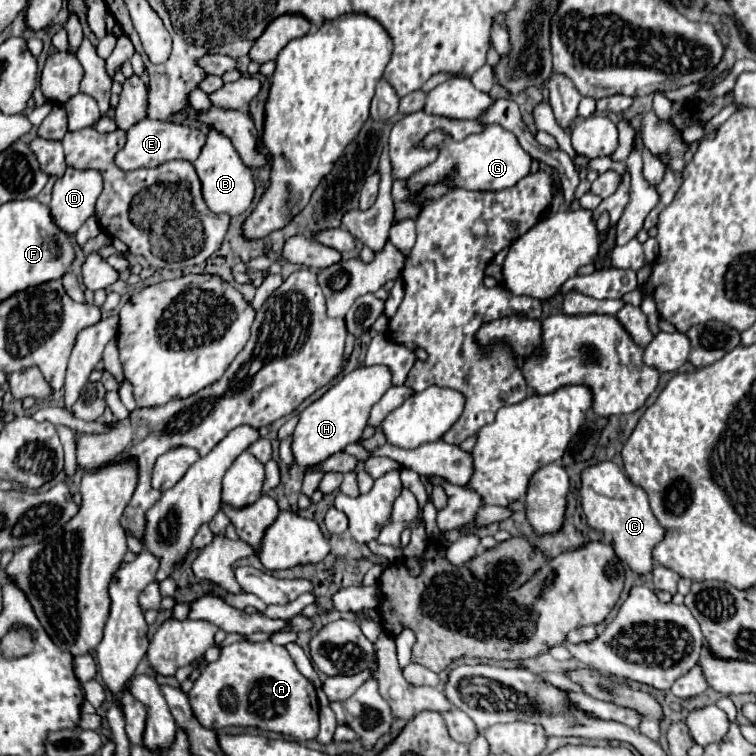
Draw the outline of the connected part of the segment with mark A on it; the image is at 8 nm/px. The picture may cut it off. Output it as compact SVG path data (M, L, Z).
M241 641L223 647L219 659L201 669L187 699L193 717L207 729L223 729L229 725L259 727L301 741L315 739L319 733L319 703L315 687L297 671L287 649L271 641Z

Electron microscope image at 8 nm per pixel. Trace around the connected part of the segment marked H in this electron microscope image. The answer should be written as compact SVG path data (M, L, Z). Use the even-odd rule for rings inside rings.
M383 365L359 367L341 377L323 397L313 401L307 409L299 413L299 423L291 437L291 451L295 463L301 467L311 467L333 453L341 453L349 443L359 441L363 429L367 427L371 407L383 397L391 387L391 371Z

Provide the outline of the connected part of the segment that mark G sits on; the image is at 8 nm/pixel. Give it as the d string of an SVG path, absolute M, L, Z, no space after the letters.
M483 125L483 131L475 135L467 135L463 141L451 139L445 131L431 131L421 143L421 147L431 149L431 147L441 147L439 157L427 165L425 169L417 171L407 179L407 189L411 191L411 199L415 199L423 187L435 185L435 183L445 183L449 189L451 187L463 187L469 191L501 191L513 187L517 181L521 181L529 173L531 157L515 135L511 131L499 127L499 125Z

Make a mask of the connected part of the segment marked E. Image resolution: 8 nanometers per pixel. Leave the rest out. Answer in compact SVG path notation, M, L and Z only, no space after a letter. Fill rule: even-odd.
M143 119L127 131L127 143L115 155L115 165L123 171L133 171L133 169L141 169L141 167L147 167L147 169L159 167L159 165L173 161L173 159L183 159L183 161L193 163L199 157L205 139L207 139L205 131L195 129L191 125L185 125L185 123L171 123L171 121L161 121L161 119Z

